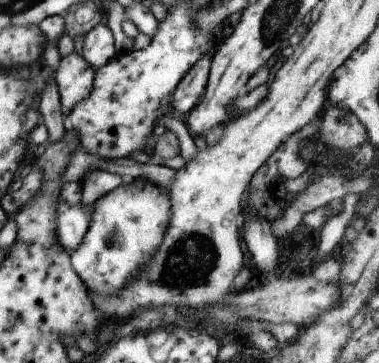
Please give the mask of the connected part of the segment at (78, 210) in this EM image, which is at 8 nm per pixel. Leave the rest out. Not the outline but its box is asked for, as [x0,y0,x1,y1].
[57,198,92,253]

